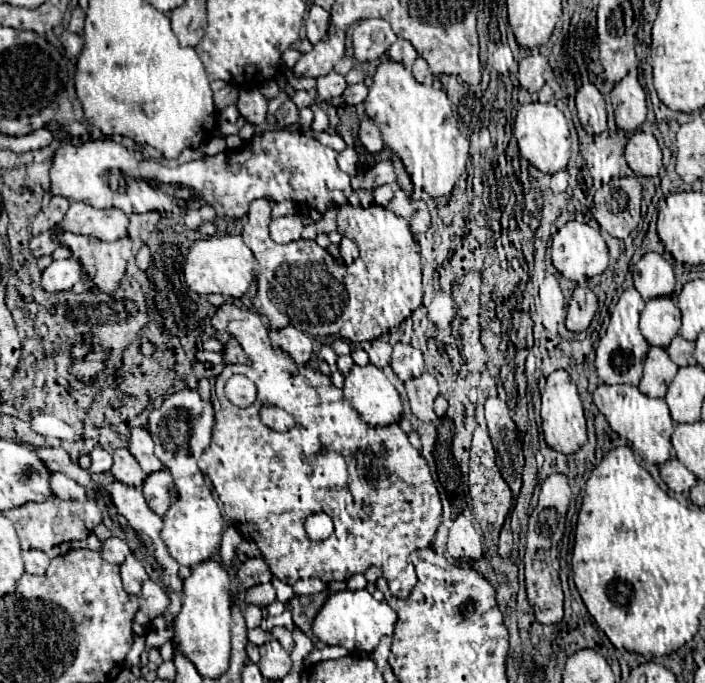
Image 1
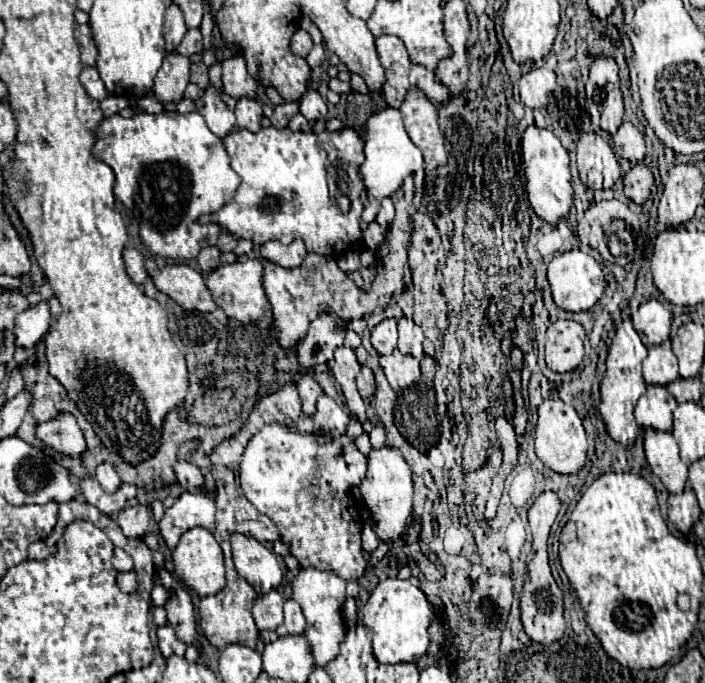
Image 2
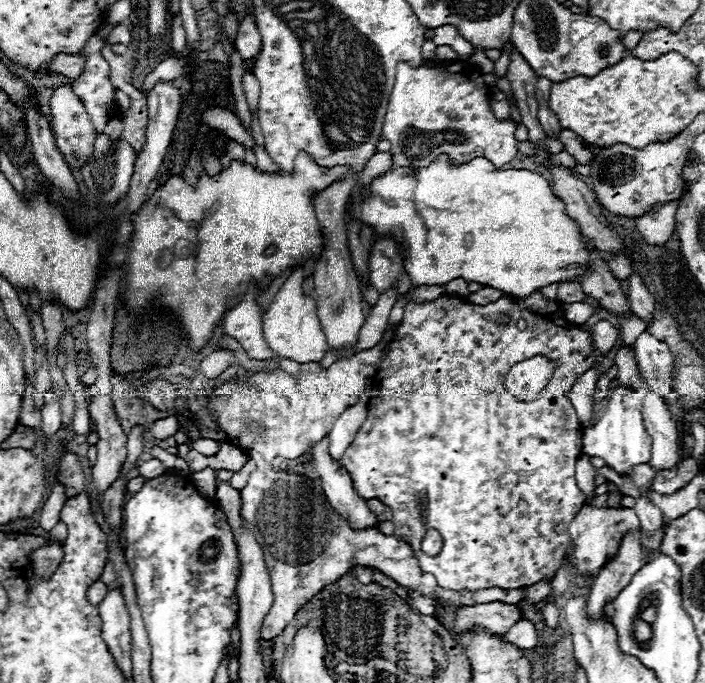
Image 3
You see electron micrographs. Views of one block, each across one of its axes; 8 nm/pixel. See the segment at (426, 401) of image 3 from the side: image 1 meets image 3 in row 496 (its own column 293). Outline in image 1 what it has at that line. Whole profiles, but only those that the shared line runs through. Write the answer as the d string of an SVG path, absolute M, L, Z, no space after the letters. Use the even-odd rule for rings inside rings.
M224 302L212 316L212 326L218 332L234 336L252 360L250 366L226 366L216 378L220 412L216 412L212 442L198 460L200 470L212 480L228 520L238 532L246 532L246 536L258 544L272 574L286 584L296 584L302 578L320 578L324 582L348 580L356 572L366 572L370 566L378 566L384 572L390 592L396 598L406 598L418 580L410 554L432 544L442 514L440 496L422 454L410 446L408 436L398 424L384 428L364 424L360 414L354 412L350 402L344 398L342 390L332 384L330 376L308 366L296 366L288 354L276 350L270 344L268 326L256 312ZM232 372L244 374L256 384L258 396L252 406L238 408L226 398L224 384ZM262 406L278 406L290 412L296 426L288 432L266 428L260 422ZM354 436L356 442L352 440ZM352 466L356 468L356 476L350 476ZM314 512L326 512L334 520L334 534L320 542L310 540L304 532L304 520Z

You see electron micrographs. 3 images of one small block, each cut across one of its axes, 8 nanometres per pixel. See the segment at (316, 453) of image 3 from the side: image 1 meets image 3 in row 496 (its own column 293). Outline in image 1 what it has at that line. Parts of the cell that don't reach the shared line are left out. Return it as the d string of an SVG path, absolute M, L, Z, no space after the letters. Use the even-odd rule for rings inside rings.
M286 326L286 328L276 330L276 332L270 330L270 340L272 340L272 346L286 352L298 366L308 364L312 354L314 354L312 340L294 326Z

